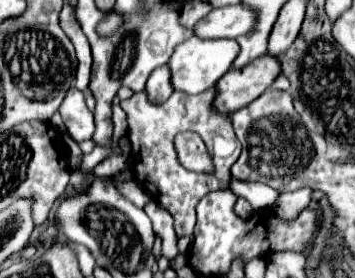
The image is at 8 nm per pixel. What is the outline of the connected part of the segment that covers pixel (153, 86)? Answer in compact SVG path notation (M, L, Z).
M163 65L151 73L145 91L149 93L151 101L167 101L167 97L173 93L169 65Z

